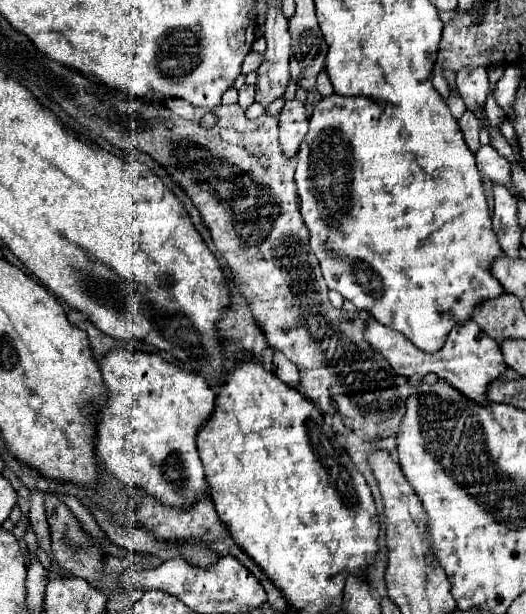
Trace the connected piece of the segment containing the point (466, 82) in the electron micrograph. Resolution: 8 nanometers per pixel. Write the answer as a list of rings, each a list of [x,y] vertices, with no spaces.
[[[475,66],[475,70],[459,70],[457,88],[469,110],[483,106],[489,94],[487,70],[483,70],[483,66]]]

